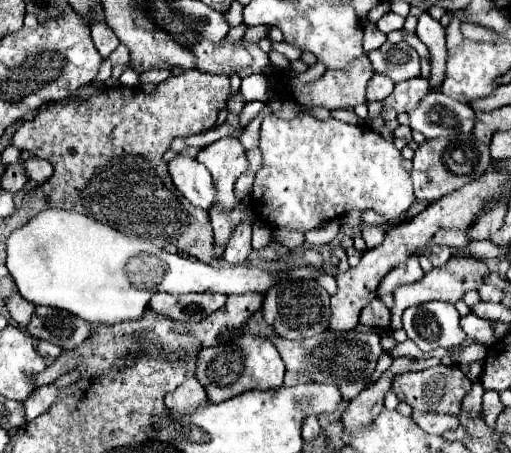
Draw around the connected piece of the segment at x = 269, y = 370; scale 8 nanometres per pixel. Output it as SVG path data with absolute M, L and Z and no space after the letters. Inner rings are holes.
M244 334L232 344L222 344L216 348L204 348L198 354L196 380L204 386L208 402L220 404L248 390L272 390L280 388L284 382L284 362L276 346L262 334Z

